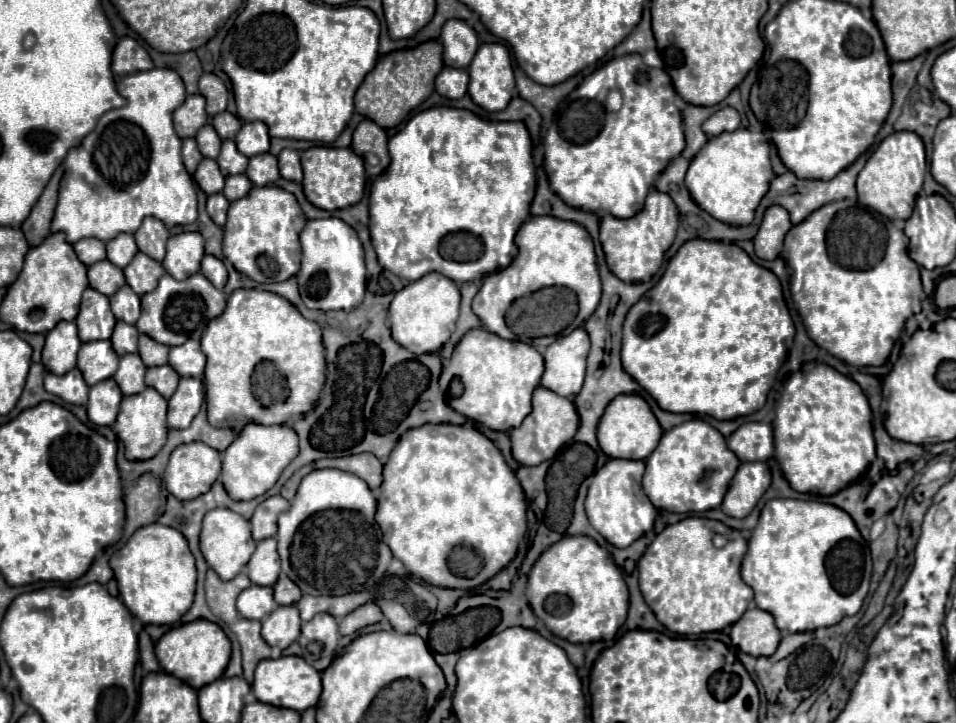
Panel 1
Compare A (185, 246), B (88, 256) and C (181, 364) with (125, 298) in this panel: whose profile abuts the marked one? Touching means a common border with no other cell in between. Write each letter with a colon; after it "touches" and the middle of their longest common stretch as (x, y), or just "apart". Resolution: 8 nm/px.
A: apart
B: apart
C: apart

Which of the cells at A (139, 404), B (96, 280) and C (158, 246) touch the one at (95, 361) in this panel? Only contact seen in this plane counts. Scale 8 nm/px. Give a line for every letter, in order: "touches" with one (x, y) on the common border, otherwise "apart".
A: apart
B: apart
C: apart

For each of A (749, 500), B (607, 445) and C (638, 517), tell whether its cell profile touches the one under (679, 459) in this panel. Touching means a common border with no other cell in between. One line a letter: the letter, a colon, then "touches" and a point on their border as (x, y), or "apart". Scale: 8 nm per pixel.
A: touches (729, 484)
B: touches (656, 446)
C: touches (647, 495)

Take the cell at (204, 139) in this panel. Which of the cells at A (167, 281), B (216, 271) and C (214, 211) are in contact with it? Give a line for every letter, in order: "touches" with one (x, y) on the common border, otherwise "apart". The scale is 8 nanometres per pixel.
A: apart
B: apart
C: apart

